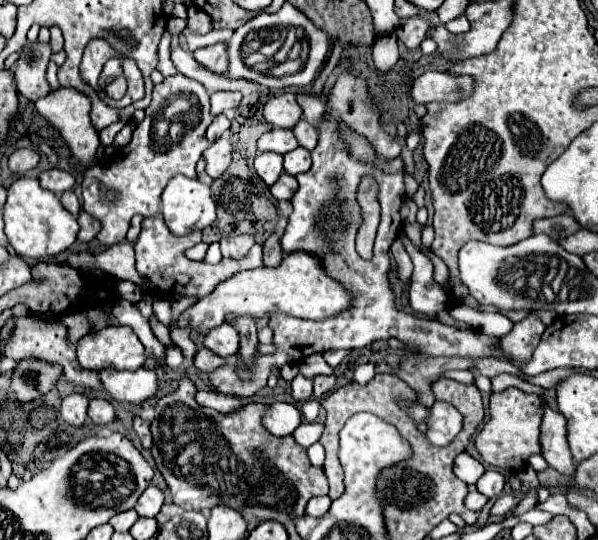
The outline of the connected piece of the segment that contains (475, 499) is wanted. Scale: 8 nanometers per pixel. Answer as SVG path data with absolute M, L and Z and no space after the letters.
M470 492L468 496L466 496L466 508L470 508L470 510L474 510L474 512L480 512L482 508L484 508L484 504L488 502L488 498L484 496L484 494L480 494L480 492Z

